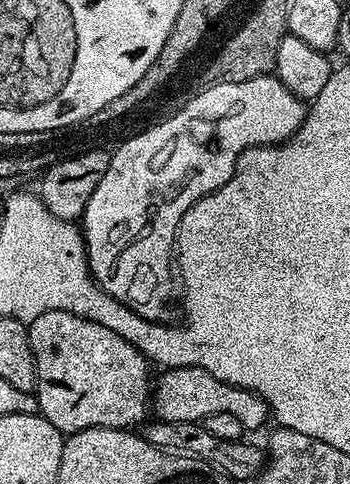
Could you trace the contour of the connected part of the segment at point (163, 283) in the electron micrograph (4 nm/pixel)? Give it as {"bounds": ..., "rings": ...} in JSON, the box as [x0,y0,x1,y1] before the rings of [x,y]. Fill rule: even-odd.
{"bounds":[81,75,308,323],"rings":[[[274,75],[254,77],[244,81],[217,81],[203,88],[207,89],[201,90],[184,109],[177,110],[172,117],[165,118],[160,125],[155,125],[152,129],[143,129],[136,137],[131,137],[128,141],[120,143],[119,150],[114,150],[111,153],[111,162],[105,175],[101,175],[101,183],[97,183],[97,191],[93,191],[93,195],[89,195],[89,203],[81,218],[83,244],[87,246],[87,266],[91,268],[91,276],[95,278],[95,283],[100,285],[109,295],[113,295],[113,299],[117,299],[122,305],[134,309],[137,315],[150,321],[167,323],[172,320],[171,296],[174,293],[176,296],[177,293],[176,282],[175,285],[171,282],[173,250],[177,245],[179,224],[185,211],[189,211],[189,207],[193,207],[193,203],[197,203],[205,195],[220,189],[231,178],[237,159],[246,149],[252,149],[254,145],[278,145],[280,141],[290,141],[292,135],[302,127],[303,120],[307,118],[308,106],[300,97],[293,95],[293,91],[289,91],[289,87],[285,87],[285,83],[281,83],[279,78]]]}

